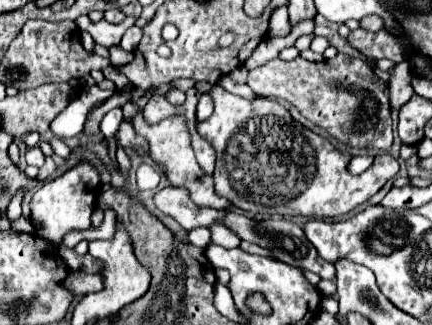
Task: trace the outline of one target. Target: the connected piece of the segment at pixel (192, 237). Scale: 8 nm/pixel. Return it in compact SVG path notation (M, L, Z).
M197 228L197 230L189 230L187 232L187 242L193 244L193 246L199 246L203 248L205 244L209 244L209 230L207 228Z

